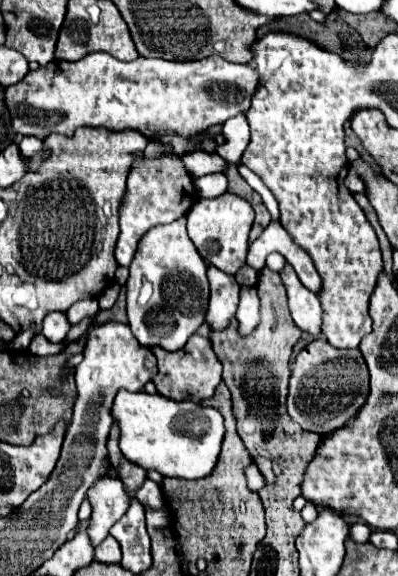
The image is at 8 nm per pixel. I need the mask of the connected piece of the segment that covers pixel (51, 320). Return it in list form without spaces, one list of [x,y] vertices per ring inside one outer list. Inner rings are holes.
[[[51,312],[45,320],[43,320],[43,336],[49,340],[49,342],[61,342],[65,336],[67,336],[67,332],[69,332],[69,328],[71,328],[71,324],[67,324],[69,320],[67,320],[67,316],[65,316],[65,312]]]

